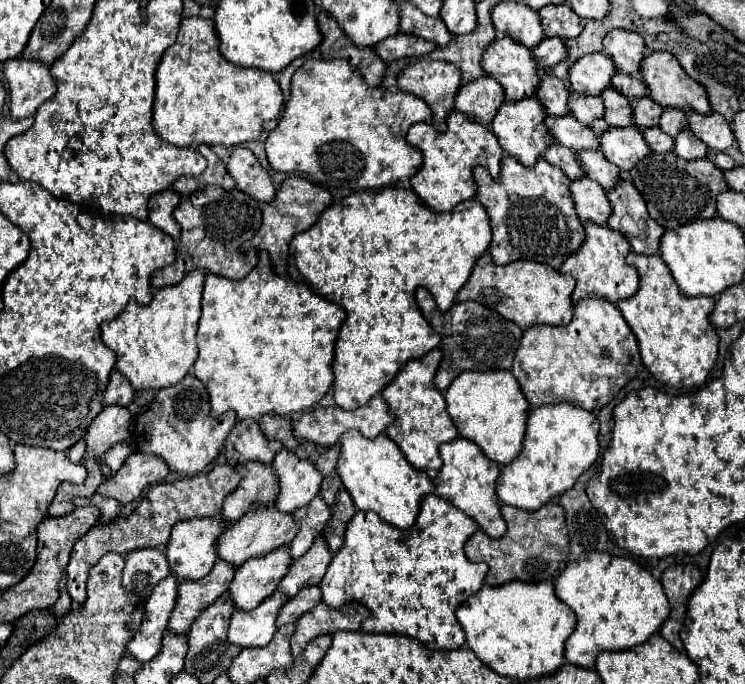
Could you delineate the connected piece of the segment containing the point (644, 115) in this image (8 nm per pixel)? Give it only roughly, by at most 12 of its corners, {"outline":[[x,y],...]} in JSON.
{"outline":[[649,96],[633,100],[637,128],[659,126],[663,108]]}

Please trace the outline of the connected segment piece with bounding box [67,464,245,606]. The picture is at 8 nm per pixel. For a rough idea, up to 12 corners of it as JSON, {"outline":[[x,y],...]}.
{"outline":[[243,468],[153,484],[127,518],[97,524],[71,550],[67,590],[85,604],[107,552],[165,548],[187,518],[221,516]]}

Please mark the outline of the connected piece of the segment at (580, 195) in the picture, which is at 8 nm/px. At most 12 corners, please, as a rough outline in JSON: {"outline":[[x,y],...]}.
{"outline":[[591,178],[571,182],[575,210],[583,222],[607,224],[607,192]]}

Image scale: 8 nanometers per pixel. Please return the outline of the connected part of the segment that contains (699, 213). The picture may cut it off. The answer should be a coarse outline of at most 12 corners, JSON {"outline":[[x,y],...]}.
{"outline":[[651,152],[631,170],[667,230],[713,218],[727,190],[707,158]]}

